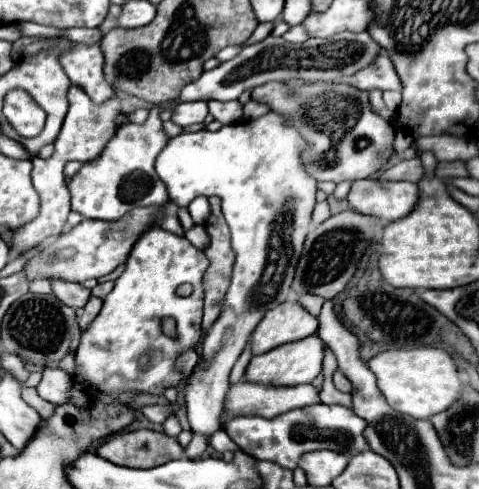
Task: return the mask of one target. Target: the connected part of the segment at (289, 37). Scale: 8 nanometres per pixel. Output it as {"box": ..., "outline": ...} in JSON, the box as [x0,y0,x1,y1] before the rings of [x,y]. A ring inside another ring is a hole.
{"box":[282,25,310,43],"outline":[[[296,25],[296,27],[292,27],[288,33],[284,33],[282,35],[286,41],[290,41],[290,43],[304,43],[304,41],[308,41],[310,39],[310,35],[308,35],[308,31],[306,31],[306,27],[304,25]]]}

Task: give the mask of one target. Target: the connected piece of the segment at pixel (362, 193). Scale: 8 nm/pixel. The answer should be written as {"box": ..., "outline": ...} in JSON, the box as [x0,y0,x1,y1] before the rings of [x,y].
{"box":[348,177,418,221],"outline":[[[376,177],[352,183],[348,203],[362,215],[374,215],[382,221],[396,221],[416,205],[418,189],[408,181],[382,181]]]}

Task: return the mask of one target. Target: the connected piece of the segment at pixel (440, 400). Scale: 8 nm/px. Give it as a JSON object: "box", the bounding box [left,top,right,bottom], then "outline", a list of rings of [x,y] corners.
{"box":[368,347,462,419],"outline":[[[414,347],[384,351],[374,355],[368,361],[368,367],[376,375],[378,389],[386,397],[388,405],[414,419],[430,419],[432,415],[448,409],[456,395],[460,397],[462,381],[458,379],[454,359],[444,349]]]}

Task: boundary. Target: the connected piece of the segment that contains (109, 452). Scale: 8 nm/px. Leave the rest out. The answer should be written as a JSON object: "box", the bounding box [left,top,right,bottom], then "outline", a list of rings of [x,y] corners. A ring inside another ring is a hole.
{"box":[96,429,184,469],"outline":[[[140,429],[140,431],[110,435],[96,449],[96,455],[114,465],[132,467],[132,469],[152,469],[172,459],[180,459],[184,451],[176,439],[166,437],[164,433]]]}

